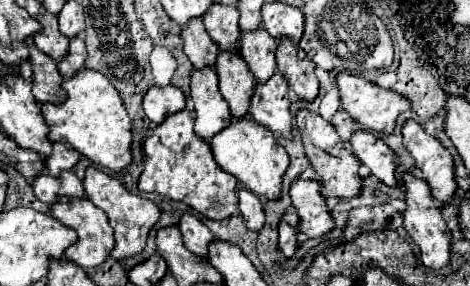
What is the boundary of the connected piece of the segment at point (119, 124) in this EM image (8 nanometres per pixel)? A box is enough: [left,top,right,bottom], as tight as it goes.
[42,68,132,176]

